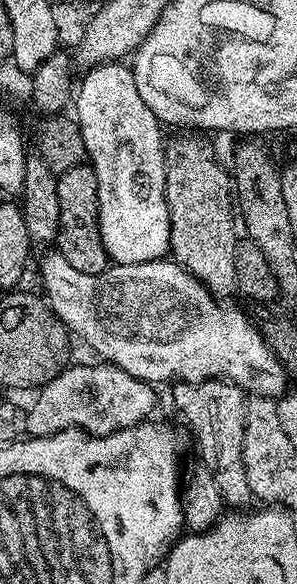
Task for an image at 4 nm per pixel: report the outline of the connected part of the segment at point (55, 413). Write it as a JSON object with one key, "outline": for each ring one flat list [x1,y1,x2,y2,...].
{"outline":[[105,361,95,362,95,367,92,364,86,363,83,367,74,367,75,365,67,366,65,371,61,371,56,377,52,377,52,381,48,381,43,385,42,388,37,392,38,395,34,399,34,404,29,404,27,413,26,413,26,435,30,437,37,437,39,435,55,435,61,431,69,431,71,429,77,429,79,431,86,432,87,435,110,435,114,431,119,431,125,427,134,427,135,424,141,423,143,421,149,420,150,415,154,411,154,391,155,388,149,383,145,383,143,379,137,379,132,377,128,373,124,373,124,369,115,367,114,364,108,363]]}

